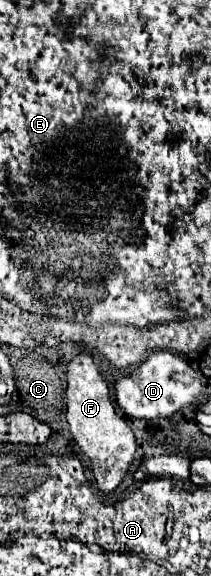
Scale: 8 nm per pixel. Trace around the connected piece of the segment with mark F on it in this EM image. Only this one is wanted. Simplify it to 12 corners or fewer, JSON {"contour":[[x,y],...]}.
{"contour":[[87,353],[67,365],[67,423],[99,489],[115,491],[137,443]]}

